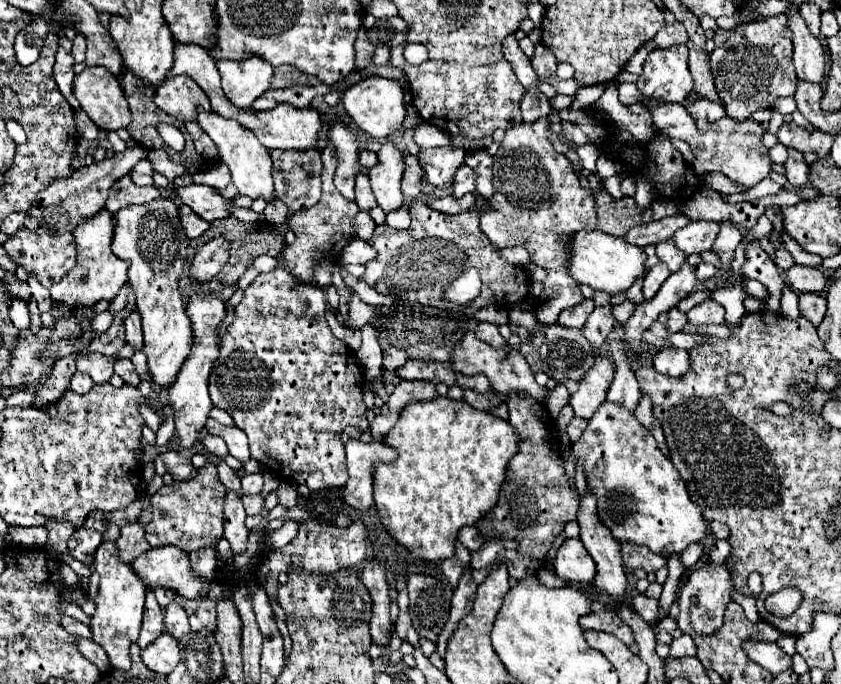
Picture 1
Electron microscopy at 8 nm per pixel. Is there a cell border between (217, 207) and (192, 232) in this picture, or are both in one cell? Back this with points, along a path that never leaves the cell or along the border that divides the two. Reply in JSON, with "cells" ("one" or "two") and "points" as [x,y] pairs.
{"cells":"two","points":[[177,202],[186,204],[191,210],[193,210],[195,214],[197,214],[199,218],[202,218],[203,220],[206,220],[210,223]]}

